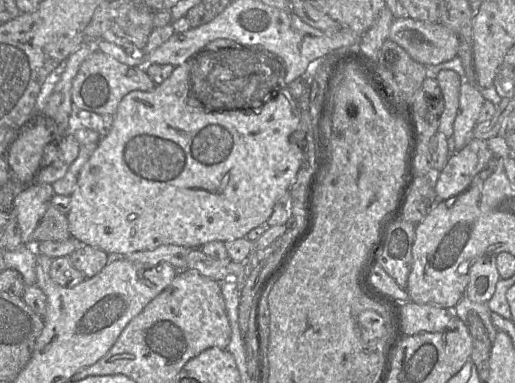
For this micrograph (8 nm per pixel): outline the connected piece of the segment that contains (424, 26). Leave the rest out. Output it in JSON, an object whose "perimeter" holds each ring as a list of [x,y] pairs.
{"perimeter":[[[407,17],[394,18],[389,39],[401,46],[415,61],[438,65],[457,56],[456,34],[439,22],[431,23]]]}

